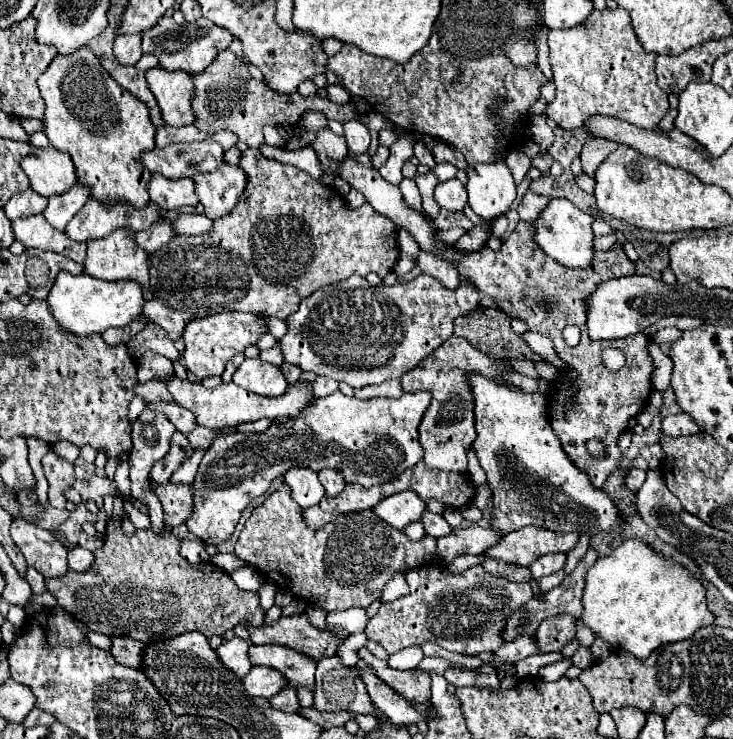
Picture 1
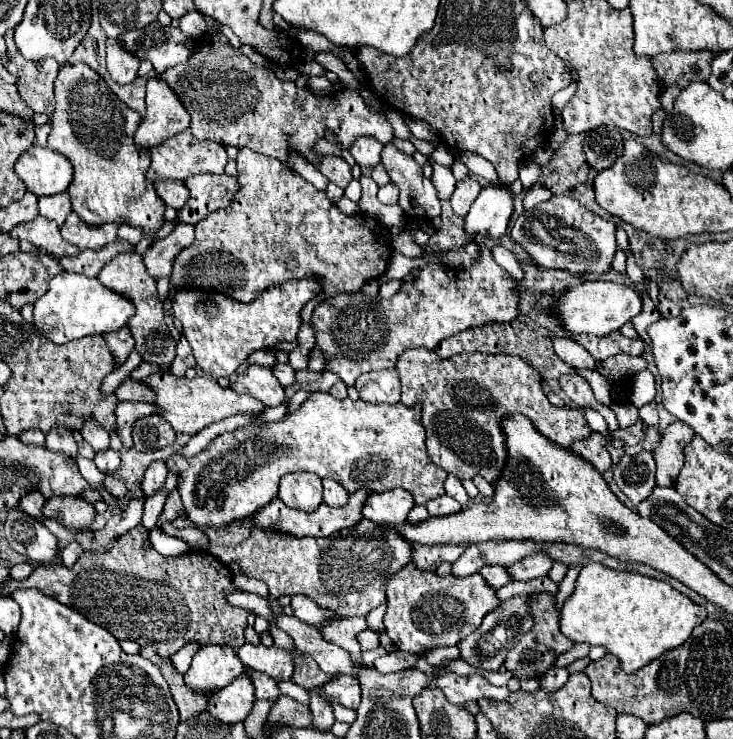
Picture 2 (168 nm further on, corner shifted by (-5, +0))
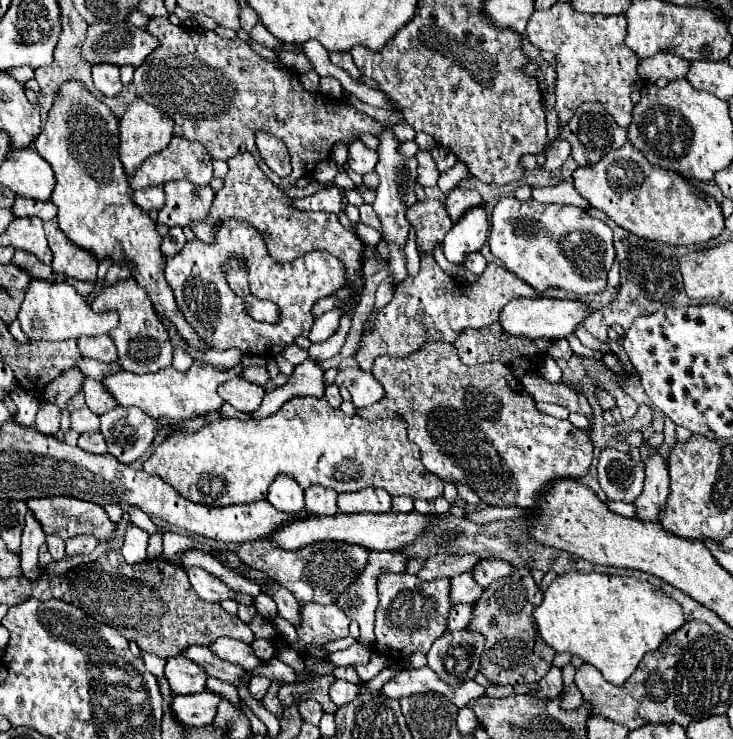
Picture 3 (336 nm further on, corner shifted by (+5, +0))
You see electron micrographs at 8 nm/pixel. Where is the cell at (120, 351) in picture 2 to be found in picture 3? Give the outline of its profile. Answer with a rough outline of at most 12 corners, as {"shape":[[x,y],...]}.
{"shape":[[108,335],[80,337],[88,359],[116,363],[116,345]]}

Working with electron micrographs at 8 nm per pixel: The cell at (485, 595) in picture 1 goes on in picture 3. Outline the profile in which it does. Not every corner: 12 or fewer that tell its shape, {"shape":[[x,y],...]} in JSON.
{"shape":[[378,579],[376,649],[402,663],[446,631],[448,579]]}

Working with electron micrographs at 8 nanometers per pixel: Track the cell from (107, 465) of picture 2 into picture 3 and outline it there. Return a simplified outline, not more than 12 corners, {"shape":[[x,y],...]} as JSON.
{"shape":[[100,431],[82,433],[78,447],[86,453],[108,451]]}

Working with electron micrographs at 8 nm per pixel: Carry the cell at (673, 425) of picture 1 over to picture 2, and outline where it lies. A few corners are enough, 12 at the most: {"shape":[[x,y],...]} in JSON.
{"shape":[[674,421],[654,449],[656,485],[674,487],[694,431]]}

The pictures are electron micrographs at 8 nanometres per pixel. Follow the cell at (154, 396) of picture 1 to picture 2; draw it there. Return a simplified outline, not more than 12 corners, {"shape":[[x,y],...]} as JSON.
{"shape":[[124,379],[116,391],[118,401],[154,399],[154,393],[140,381]]}

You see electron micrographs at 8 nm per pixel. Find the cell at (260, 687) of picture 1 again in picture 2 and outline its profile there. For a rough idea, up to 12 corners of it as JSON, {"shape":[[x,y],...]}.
{"shape":[[240,675],[210,697],[206,711],[222,723],[248,717],[256,697]]}

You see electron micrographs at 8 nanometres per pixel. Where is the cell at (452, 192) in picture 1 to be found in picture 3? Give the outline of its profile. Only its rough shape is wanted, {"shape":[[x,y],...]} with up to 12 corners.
{"shape":[[454,187],[446,195],[446,211],[458,221],[484,199],[476,189]]}

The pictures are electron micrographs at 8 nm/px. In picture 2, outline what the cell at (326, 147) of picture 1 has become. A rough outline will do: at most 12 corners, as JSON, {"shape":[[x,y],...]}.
{"shape":[[326,155],[320,163],[326,175],[338,187],[352,181],[350,165],[340,157]]}

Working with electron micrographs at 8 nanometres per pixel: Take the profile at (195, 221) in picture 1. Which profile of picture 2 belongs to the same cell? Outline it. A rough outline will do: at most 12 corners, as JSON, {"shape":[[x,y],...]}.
{"shape":[[178,223],[142,255],[154,281],[168,277],[176,255],[194,241],[194,225]]}

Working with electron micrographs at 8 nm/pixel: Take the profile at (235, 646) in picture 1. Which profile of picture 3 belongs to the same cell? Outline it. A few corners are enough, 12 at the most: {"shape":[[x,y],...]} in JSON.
{"shape":[[188,657],[168,659],[172,693],[192,695],[206,687],[206,671]]}

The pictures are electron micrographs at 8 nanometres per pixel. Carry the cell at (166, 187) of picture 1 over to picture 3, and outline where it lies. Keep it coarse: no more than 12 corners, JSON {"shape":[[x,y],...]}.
{"shape":[[144,187],[132,199],[144,211],[164,207],[164,187]]}

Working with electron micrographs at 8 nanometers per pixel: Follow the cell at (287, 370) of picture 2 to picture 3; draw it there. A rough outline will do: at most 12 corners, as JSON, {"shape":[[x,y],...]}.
{"shape":[[248,367],[240,371],[246,379],[258,385],[270,381],[266,367]]}

